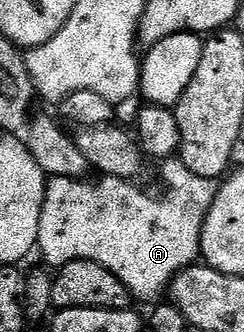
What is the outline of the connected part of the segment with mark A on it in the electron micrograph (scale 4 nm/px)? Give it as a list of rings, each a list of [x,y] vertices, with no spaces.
[[[178,157],[167,160],[161,167],[164,167],[160,171],[164,178],[164,192],[161,195],[151,195],[136,187],[140,185],[135,182],[109,175],[97,178],[97,183],[88,183],[87,178],[49,178],[44,189],[42,217],[36,238],[39,254],[44,254],[45,261],[49,263],[45,264],[49,268],[59,269],[70,261],[94,261],[110,269],[110,273],[114,273],[114,277],[126,285],[133,300],[159,300],[159,295],[169,290],[172,278],[200,259],[200,230],[218,186],[217,180],[190,173],[190,169],[186,169]]]

